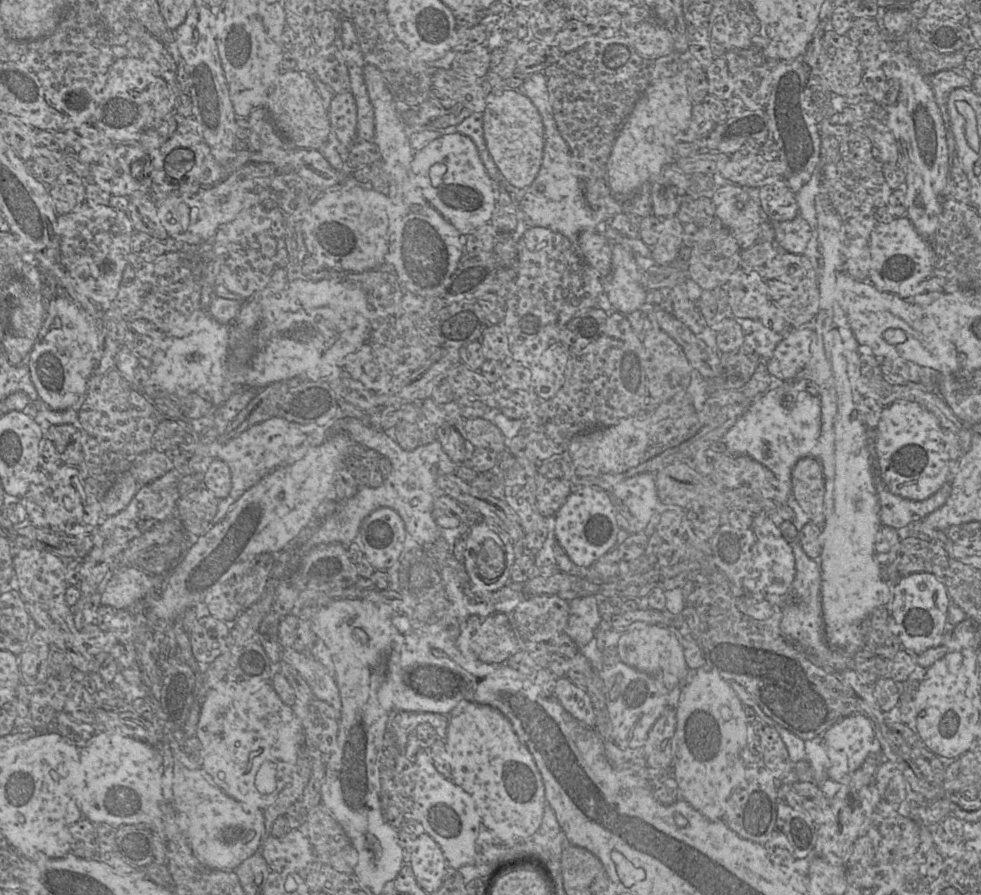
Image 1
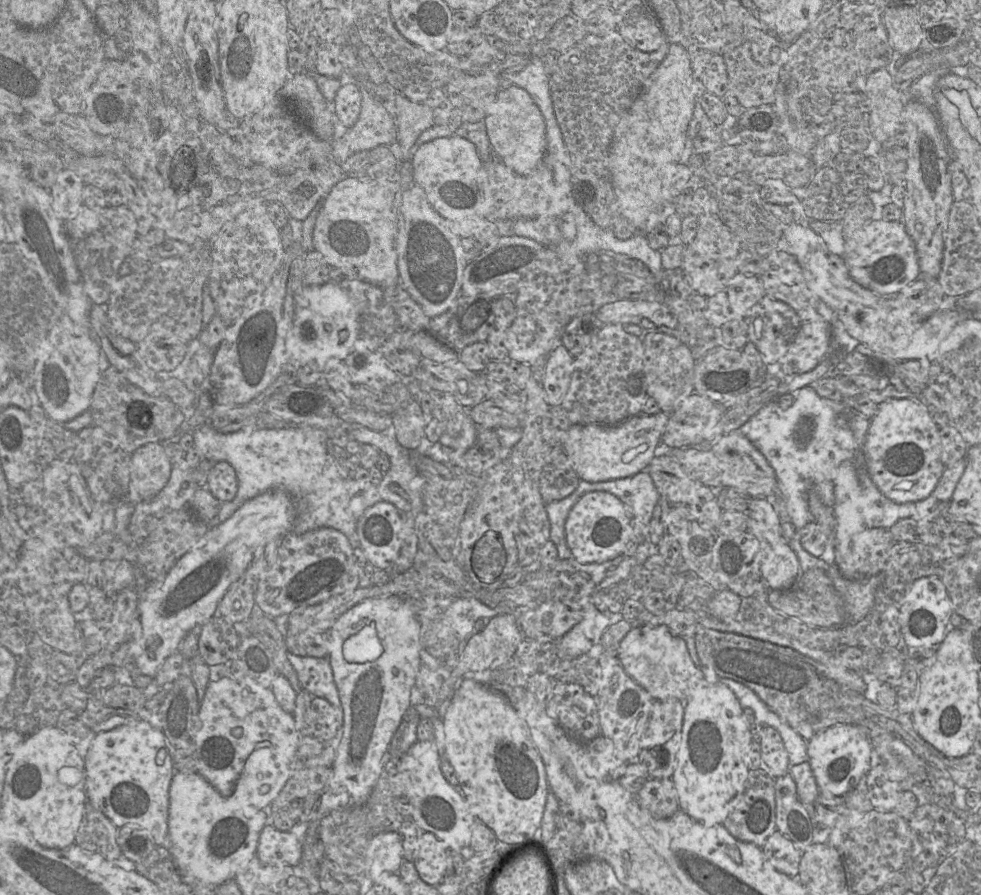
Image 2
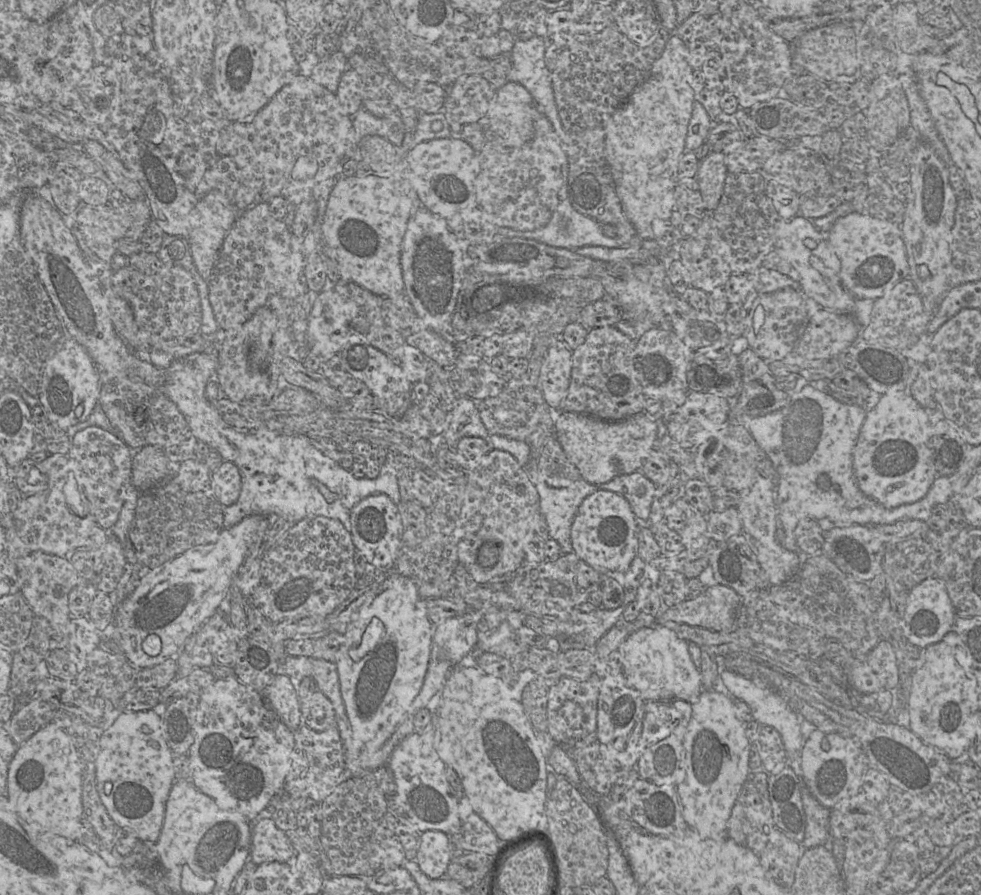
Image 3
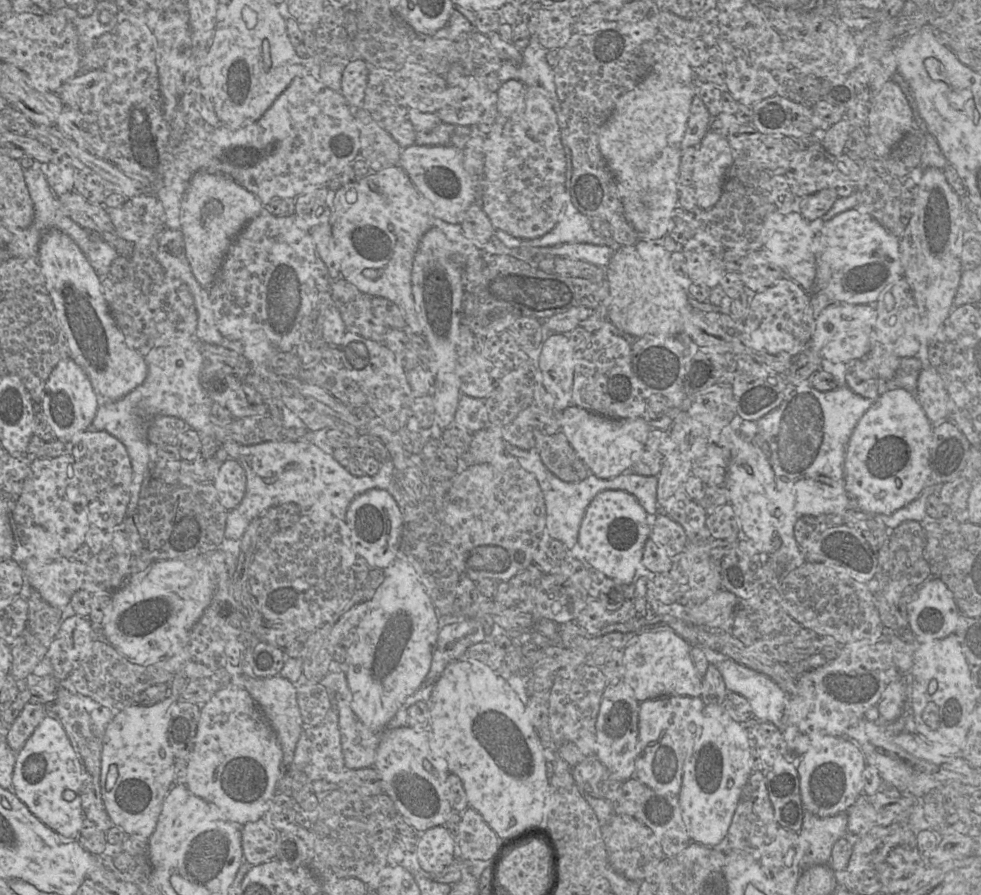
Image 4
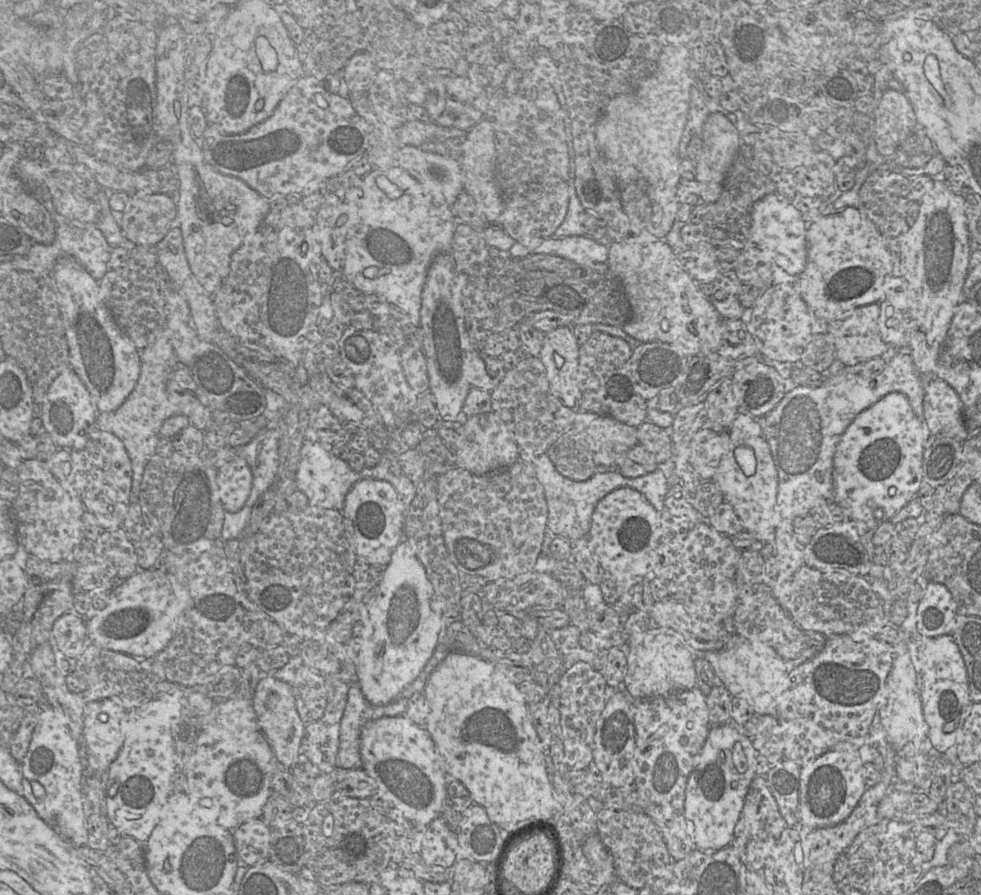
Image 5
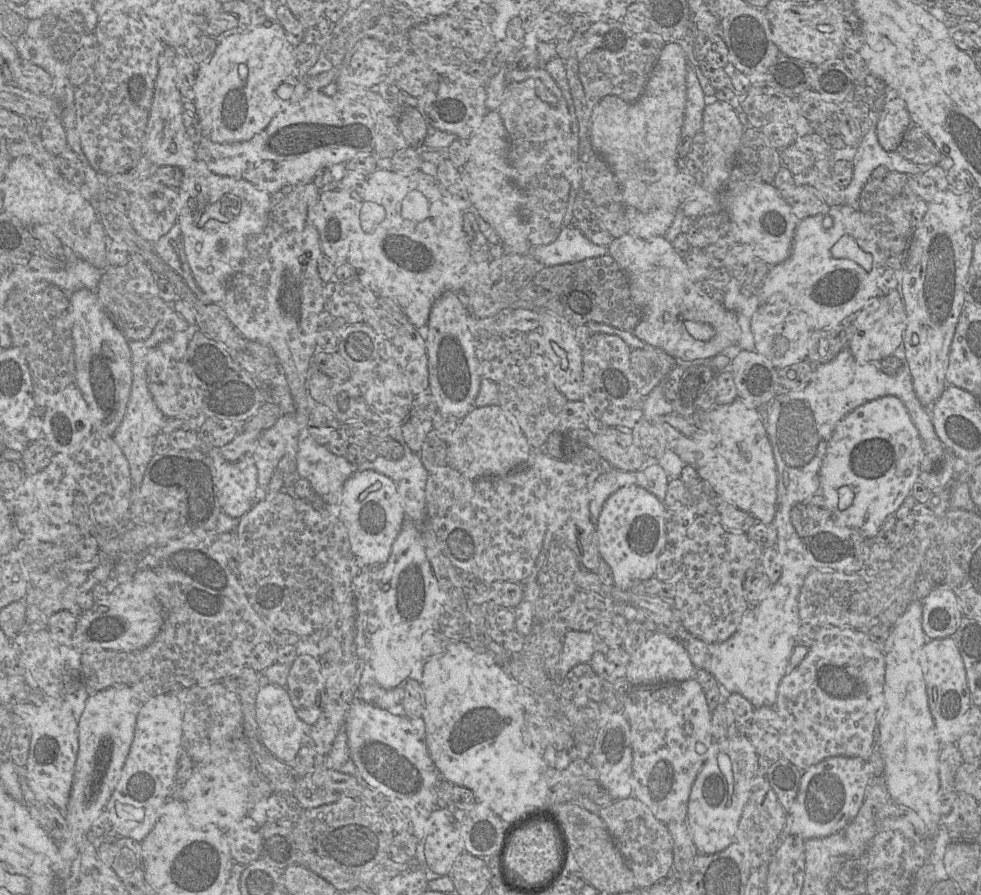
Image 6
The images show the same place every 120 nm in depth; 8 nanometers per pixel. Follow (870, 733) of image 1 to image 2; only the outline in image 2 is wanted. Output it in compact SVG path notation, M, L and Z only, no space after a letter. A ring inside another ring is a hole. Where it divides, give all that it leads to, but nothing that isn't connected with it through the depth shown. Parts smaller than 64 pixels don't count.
M838 724L818 732L808 740L807 753L818 788L827 795L848 794L872 767L883 764L867 733L851 724Z

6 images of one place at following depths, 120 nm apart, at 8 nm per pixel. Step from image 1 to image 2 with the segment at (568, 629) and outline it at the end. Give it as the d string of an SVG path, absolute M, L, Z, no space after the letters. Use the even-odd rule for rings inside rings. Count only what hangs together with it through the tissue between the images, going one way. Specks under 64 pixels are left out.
M584 602L583 617L570 631L559 638L557 655L561 659L575 659L587 654L596 659L600 667L607 664L607 652L601 646L605 630L622 620L621 612L600 612L591 602Z

